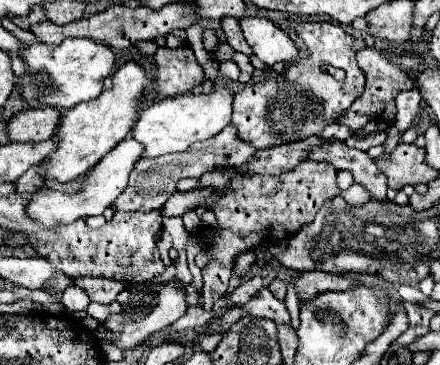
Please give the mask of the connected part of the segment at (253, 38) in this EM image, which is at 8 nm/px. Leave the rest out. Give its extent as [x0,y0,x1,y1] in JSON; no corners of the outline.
[240,17,298,65]

